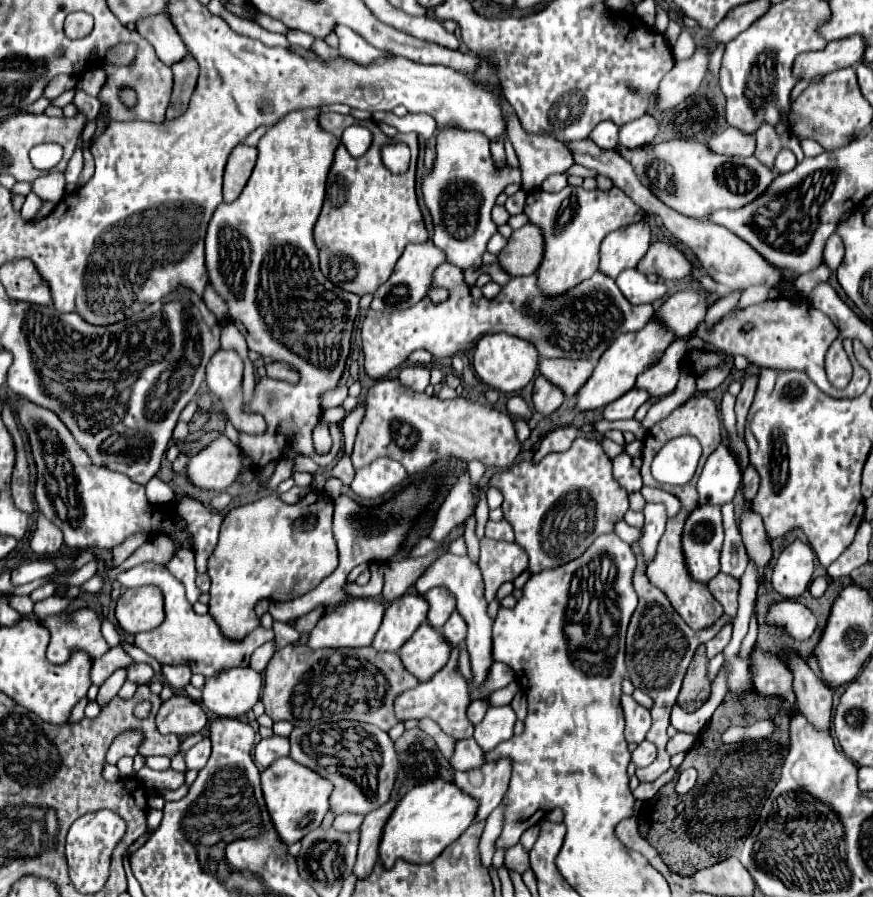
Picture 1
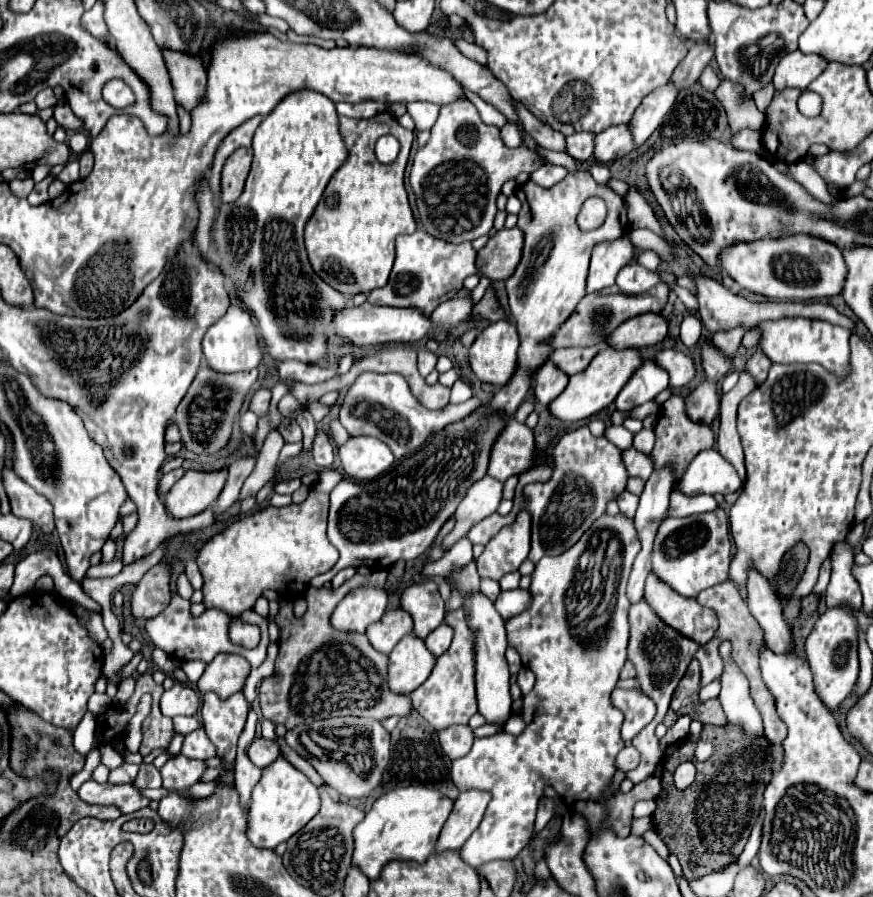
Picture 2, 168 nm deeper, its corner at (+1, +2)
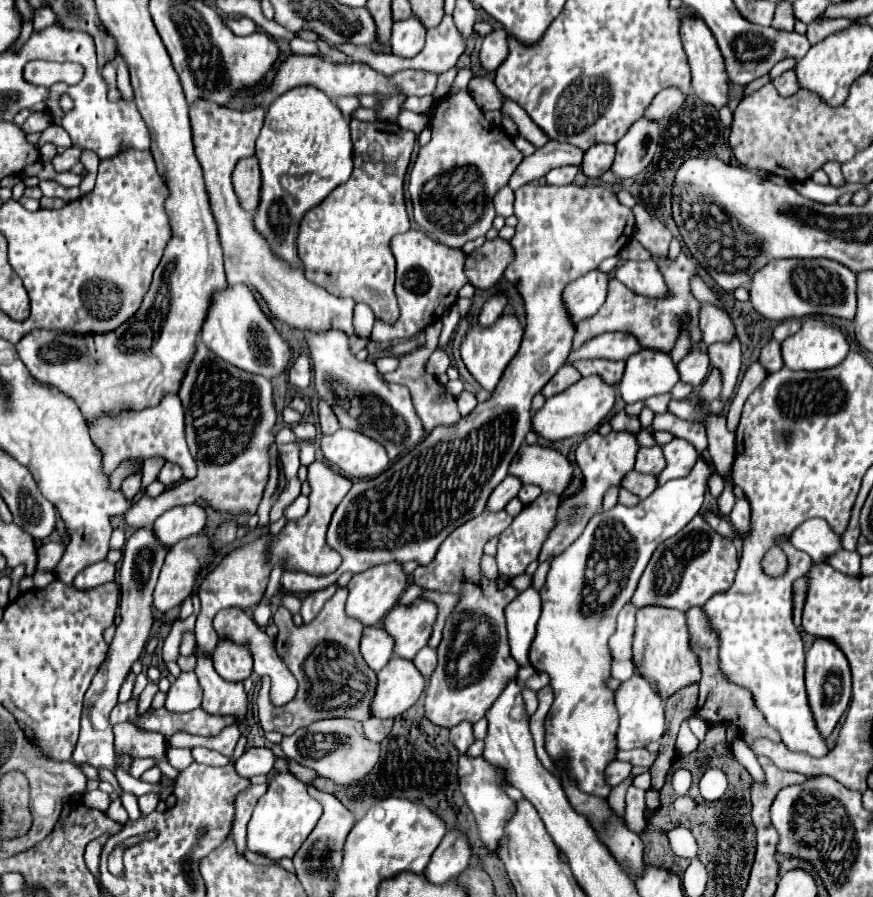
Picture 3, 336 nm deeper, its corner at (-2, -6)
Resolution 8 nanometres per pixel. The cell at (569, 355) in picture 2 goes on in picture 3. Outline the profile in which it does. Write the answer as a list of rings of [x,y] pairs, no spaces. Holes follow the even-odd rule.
[[[584,359],[572,363],[582,377],[602,375],[608,383],[618,383],[624,373],[624,361],[608,361],[608,359]]]

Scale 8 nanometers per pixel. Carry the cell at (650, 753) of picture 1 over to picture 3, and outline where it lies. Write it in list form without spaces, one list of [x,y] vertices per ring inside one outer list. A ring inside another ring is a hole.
[[[618,759],[612,761],[612,765],[608,765],[608,769],[606,769],[608,785],[612,785],[612,787],[620,785],[624,779],[630,777],[630,771],[632,771],[632,765],[628,761],[618,761]]]

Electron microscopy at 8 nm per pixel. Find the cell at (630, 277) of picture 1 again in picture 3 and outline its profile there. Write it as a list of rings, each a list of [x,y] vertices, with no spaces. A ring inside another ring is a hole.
[[[624,261],[616,269],[614,277],[638,295],[644,295],[644,297],[664,297],[666,295],[666,283],[654,261],[646,261],[646,263]]]

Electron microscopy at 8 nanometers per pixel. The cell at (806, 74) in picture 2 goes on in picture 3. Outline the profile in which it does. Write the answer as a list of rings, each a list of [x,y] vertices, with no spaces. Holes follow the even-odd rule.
[[[790,69],[790,71],[782,73],[780,77],[776,77],[776,79],[774,79],[774,87],[778,89],[778,93],[780,93],[782,97],[788,97],[788,95],[798,93],[800,83],[798,83],[798,77],[796,77],[794,69]]]

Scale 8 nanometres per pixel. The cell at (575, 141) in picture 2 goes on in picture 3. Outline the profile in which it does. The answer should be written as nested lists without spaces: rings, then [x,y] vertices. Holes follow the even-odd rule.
[[[548,141],[544,147],[536,149],[534,155],[526,157],[520,163],[520,169],[512,175],[510,179],[510,189],[518,189],[526,183],[538,181],[542,179],[550,169],[556,167],[564,167],[564,165],[582,165],[582,157],[584,151],[576,145],[568,145],[568,143],[560,143],[560,141]]]

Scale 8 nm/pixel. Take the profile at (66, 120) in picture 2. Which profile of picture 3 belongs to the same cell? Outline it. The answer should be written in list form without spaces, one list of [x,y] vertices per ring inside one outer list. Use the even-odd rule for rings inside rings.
[[[50,125],[46,131],[42,131],[42,139],[40,139],[40,145],[42,143],[46,143],[46,141],[50,141],[50,143],[54,143],[54,145],[58,145],[58,147],[70,147],[72,143],[70,143],[70,135],[60,127],[60,125]]]

